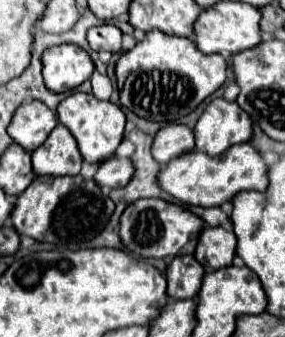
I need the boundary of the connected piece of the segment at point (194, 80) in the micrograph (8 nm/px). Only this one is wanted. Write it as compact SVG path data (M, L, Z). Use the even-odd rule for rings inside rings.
M158 29L146 33L130 51L116 61L116 81L120 103L138 117L174 123L194 111L210 93L226 81L226 61L220 55L204 55L186 37L166 35Z

